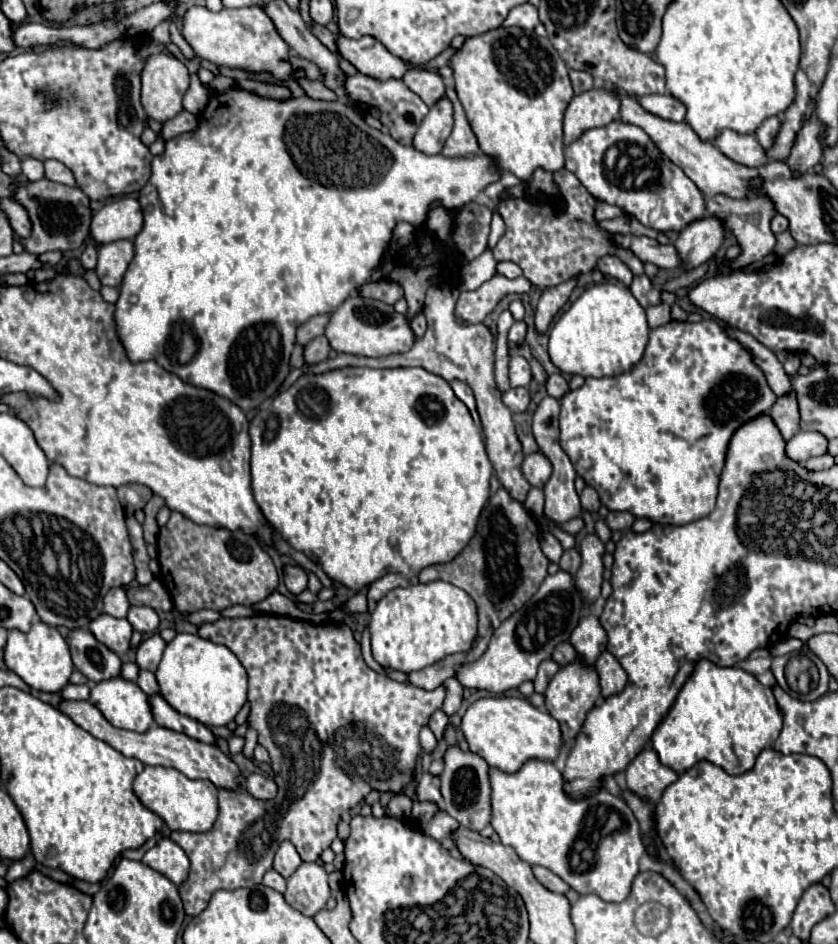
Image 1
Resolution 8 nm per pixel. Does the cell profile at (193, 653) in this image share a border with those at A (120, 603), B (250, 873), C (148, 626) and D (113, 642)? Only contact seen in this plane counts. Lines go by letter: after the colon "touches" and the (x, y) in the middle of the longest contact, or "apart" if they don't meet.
A: apart
B: touches (233, 654)
C: apart
D: apart

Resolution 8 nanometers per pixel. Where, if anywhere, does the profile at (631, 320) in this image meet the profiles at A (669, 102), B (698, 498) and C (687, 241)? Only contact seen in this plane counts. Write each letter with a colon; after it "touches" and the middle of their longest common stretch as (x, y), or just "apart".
A: apart
B: touches (630, 368)
C: apart

